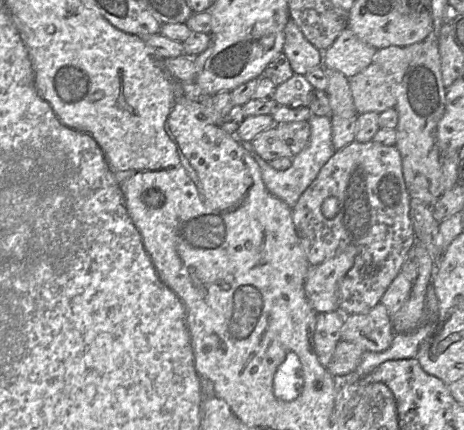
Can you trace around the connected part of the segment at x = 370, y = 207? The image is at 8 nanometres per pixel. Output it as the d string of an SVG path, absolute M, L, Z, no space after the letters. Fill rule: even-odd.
M355 140L338 150L325 163L291 209L293 224L310 266L334 257L347 246L357 248L354 264L344 275L338 287L339 309L343 315L368 313L381 301L390 283L401 272L407 253L416 242L410 218L410 198L397 147L379 144L372 140L365 143ZM331 196L338 200L339 209L334 218L327 219L323 216L321 207Z

